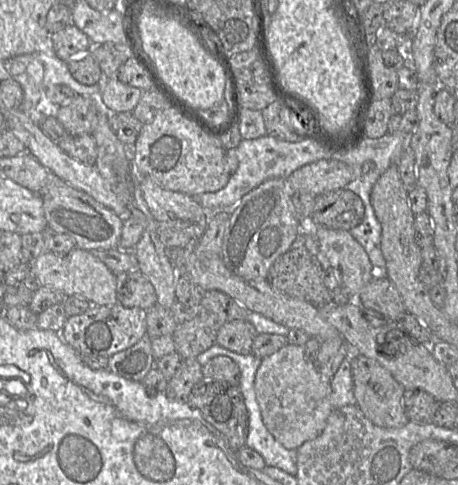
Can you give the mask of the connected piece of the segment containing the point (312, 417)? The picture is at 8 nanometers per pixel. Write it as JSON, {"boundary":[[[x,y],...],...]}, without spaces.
{"boundary":[[[286,344],[274,354],[263,358],[255,375],[254,388],[265,427],[286,449],[297,450],[305,442],[321,435],[334,410],[331,404],[331,381],[319,373],[316,361],[314,363],[306,359],[304,346]]]}

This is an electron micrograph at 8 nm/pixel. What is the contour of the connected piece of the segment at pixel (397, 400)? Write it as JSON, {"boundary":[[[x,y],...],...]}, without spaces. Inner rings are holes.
{"boundary":[[[353,354],[350,361],[356,405],[364,416],[381,428],[391,429],[405,426],[409,419],[403,406],[405,391],[403,386],[395,380],[387,369],[373,359]]]}

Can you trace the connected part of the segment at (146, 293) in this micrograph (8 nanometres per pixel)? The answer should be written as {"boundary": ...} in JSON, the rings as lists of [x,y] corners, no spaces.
{"boundary":[[[139,270],[116,275],[117,304],[126,308],[139,307],[147,310],[157,303],[155,289]]]}

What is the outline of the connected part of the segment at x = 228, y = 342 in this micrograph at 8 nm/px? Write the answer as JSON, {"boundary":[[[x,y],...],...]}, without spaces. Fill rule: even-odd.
{"boundary":[[[248,320],[224,323],[218,331],[216,344],[239,355],[252,354],[252,344],[258,335]]]}

